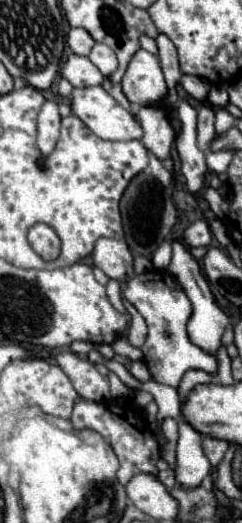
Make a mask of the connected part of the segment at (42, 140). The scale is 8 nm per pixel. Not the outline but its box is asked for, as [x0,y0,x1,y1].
[37,101,61,155]

